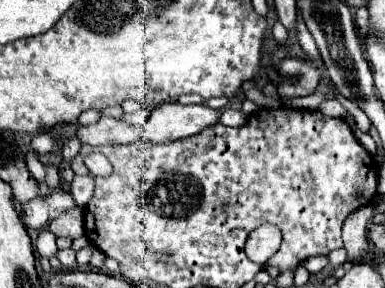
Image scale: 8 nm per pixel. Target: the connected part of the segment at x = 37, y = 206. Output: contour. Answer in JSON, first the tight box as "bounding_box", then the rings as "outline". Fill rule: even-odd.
{"bounding_box":[23,194,63,232],"outline":[[[53,194],[53,196],[25,202],[25,206],[23,206],[23,222],[25,222],[25,226],[35,228],[37,232],[49,228],[51,220],[59,214],[61,200],[63,200],[63,194]]]}

